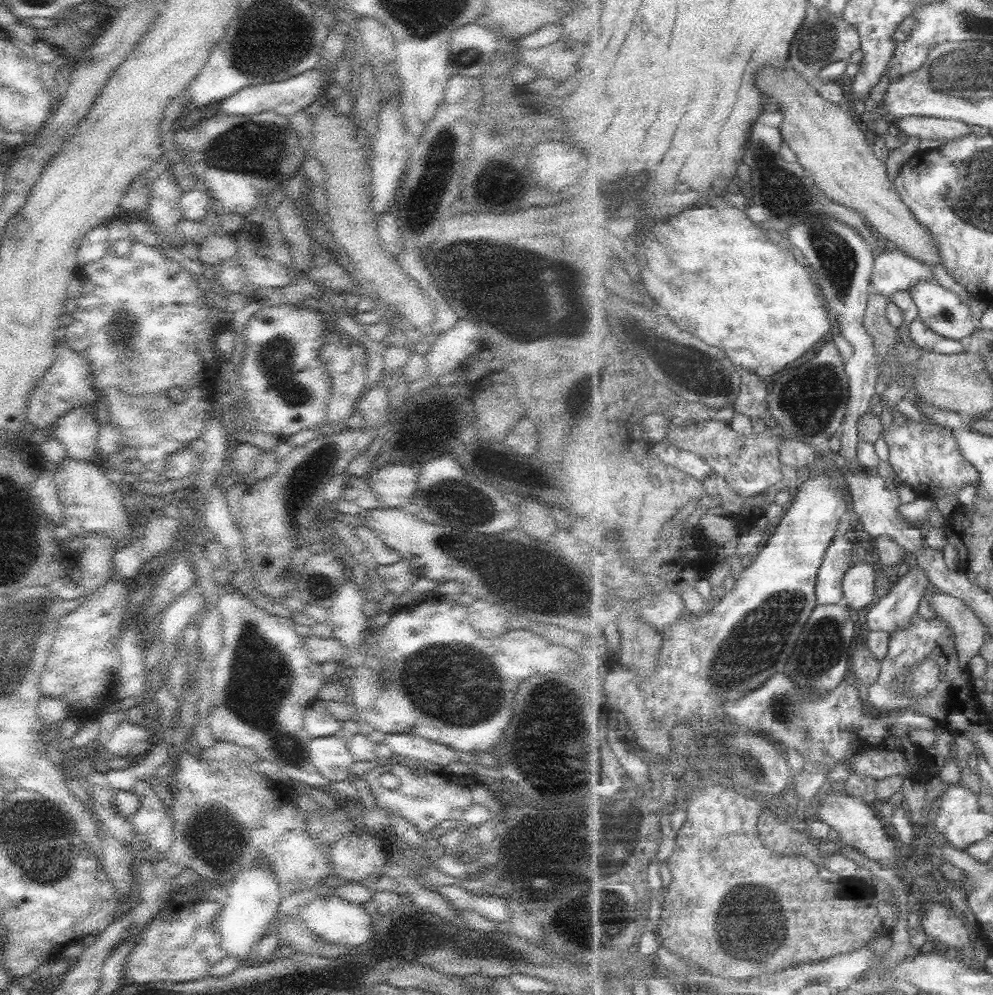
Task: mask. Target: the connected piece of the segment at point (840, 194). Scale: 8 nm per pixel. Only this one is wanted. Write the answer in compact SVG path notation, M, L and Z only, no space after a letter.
M774 65L764 67L764 71L760 73L760 90L764 90L764 94L768 94L768 102L776 100L782 106L781 113L785 120L781 130L785 142L796 152L799 163L813 173L816 184L822 188L829 198L861 214L871 229L878 231L882 237L888 239L889 243L895 243L897 249L906 252L910 257L921 260L931 268L936 265L943 265L944 258L941 257L935 235L932 235L931 231L916 219L911 208L903 202L902 195L899 190L896 190L894 182L888 176L886 162L882 162L876 156L874 146L868 142L870 134L866 134L862 130L862 126L858 122L854 122L854 116L850 112L842 110L842 106L838 103L822 97L816 86L811 86L806 81L806 77L792 65L788 68L784 67L784 69L778 69Z

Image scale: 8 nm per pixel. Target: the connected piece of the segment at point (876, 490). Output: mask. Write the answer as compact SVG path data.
M853 469L845 476L845 484L849 487L849 493L853 494L853 510L857 513L857 518L861 520L865 532L873 538L891 536L914 554L919 554L922 549L928 547L925 528L913 526L903 516L899 488L894 484L893 479L880 476L878 472Z

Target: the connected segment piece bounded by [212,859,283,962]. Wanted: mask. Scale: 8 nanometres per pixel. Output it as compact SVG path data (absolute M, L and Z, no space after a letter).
M260 859L248 869L238 871L226 888L228 896L223 911L212 925L215 932L221 932L221 945L226 951L226 956L244 962L256 952L258 942L265 936L278 916L278 906L283 896L280 892L278 877L276 873L272 873L270 861L264 861L264 859Z

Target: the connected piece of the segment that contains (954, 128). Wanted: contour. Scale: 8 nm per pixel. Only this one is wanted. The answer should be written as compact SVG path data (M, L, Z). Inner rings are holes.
M908 116L908 118L902 118L902 120L895 122L904 137L918 136L920 139L938 140L942 138L946 141L953 141L960 140L972 132L971 124L946 117Z

